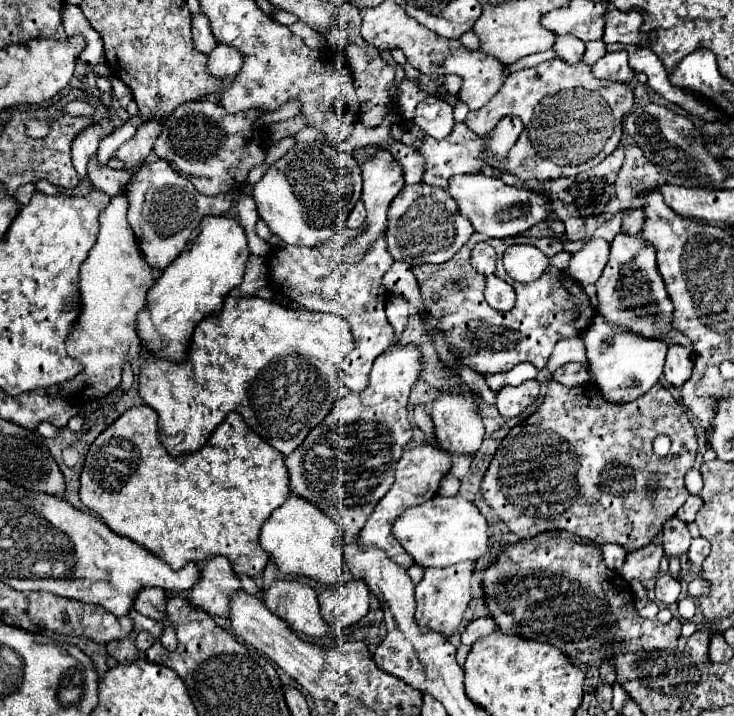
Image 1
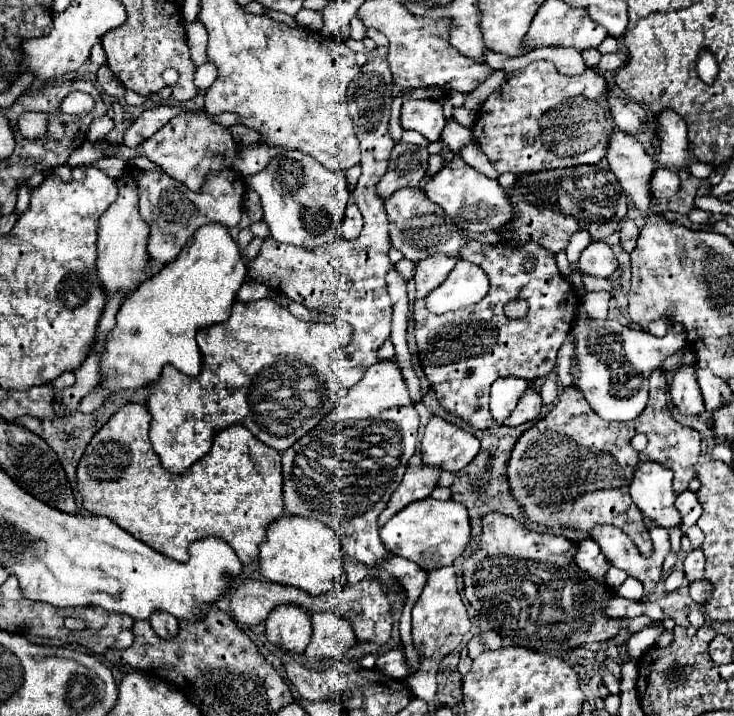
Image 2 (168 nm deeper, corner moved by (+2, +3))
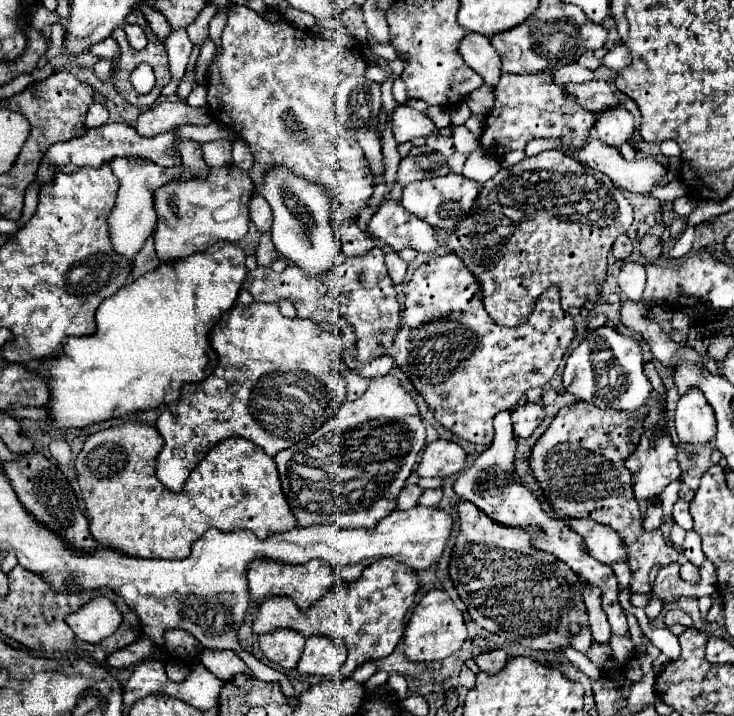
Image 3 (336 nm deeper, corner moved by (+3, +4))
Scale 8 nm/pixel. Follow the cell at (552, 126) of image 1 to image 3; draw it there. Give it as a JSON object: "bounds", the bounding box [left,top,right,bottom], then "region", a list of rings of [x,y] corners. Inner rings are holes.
{"bounds":[480,74,596,168],"region":[[[502,74],[494,88],[494,108],[486,116],[480,144],[504,168],[508,168],[526,156],[524,146],[528,140],[556,138],[564,146],[576,148],[590,136],[594,124],[596,114],[586,112],[580,104],[576,104],[566,86],[552,82],[552,74]]]}

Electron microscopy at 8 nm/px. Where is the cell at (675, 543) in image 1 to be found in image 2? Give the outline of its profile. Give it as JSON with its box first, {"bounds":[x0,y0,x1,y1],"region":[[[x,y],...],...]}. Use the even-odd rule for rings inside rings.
{"bounds":[629,461,681,529],"region":[[[657,461],[637,463],[629,495],[647,519],[657,521],[665,529],[681,527],[681,515],[675,509],[673,471],[665,465]]]}

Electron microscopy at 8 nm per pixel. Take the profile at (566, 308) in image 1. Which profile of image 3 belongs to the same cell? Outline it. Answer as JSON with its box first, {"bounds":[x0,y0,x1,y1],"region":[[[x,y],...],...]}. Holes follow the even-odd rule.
{"bounds":[388,254,574,444],"region":[[[444,254],[438,260],[432,256],[426,264],[422,264],[408,282],[404,306],[406,310],[398,328],[398,336],[388,354],[408,374],[416,390],[424,396],[428,408],[434,412],[436,420],[460,438],[474,444],[492,442],[492,418],[496,412],[512,410],[532,386],[542,388],[550,382],[574,338],[572,316],[562,310],[560,292],[556,286],[550,286],[544,290],[544,294],[540,294],[536,310],[524,324],[516,328],[504,328],[492,322],[480,298],[480,282],[476,282],[476,276],[468,270],[468,266],[464,266],[464,262],[460,262],[460,258],[456,258],[456,254]],[[436,264],[442,288],[436,288]]]}

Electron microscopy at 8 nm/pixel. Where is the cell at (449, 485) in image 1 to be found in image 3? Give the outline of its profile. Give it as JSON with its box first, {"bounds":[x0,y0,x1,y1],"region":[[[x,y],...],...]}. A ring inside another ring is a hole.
{"bounds":[420,490,442,506],"region":[[[424,490],[424,494],[420,496],[420,504],[422,506],[438,506],[442,500],[442,490]]]}

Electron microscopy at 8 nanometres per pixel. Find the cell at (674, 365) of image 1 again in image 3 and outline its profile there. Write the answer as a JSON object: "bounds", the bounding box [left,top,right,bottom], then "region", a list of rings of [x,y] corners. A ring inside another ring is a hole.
{"bounds":[674,388,716,444],"region":[[[696,388],[680,396],[676,404],[674,424],[676,424],[678,438],[682,442],[704,444],[704,442],[710,442],[716,434],[714,410],[706,402],[704,394],[700,394],[700,390]]]}

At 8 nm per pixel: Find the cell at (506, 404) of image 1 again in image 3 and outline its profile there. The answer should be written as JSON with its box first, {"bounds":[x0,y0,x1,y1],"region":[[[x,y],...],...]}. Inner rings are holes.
{"bounds":[512,402,546,438],"region":[[[522,402],[512,410],[512,424],[514,424],[514,434],[520,438],[526,438],[534,432],[534,428],[542,422],[546,416],[544,408],[536,402]]]}

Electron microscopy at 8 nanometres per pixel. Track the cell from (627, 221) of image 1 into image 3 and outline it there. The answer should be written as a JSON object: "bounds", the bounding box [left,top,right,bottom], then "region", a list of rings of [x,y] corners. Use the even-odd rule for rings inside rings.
{"bounds":[612,234,632,260],"region":[[[620,234],[620,238],[616,238],[614,246],[612,246],[612,254],[618,258],[618,260],[626,260],[632,252],[632,238],[628,234]]]}

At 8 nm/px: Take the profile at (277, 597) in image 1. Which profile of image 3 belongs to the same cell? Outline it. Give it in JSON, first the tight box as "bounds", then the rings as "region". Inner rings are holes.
{"bounds":[258,628,304,668],"region":[[[276,628],[268,634],[258,636],[260,648],[266,658],[280,664],[282,668],[294,668],[304,650],[304,636],[290,628]]]}

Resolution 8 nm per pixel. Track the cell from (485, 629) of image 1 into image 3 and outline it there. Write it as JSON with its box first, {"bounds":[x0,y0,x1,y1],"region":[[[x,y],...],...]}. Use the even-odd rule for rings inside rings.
{"bounds":[474,648,508,674],"region":[[[496,648],[496,650],[488,650],[488,652],[478,654],[474,660],[476,660],[476,664],[478,664],[480,670],[484,670],[488,674],[496,674],[506,664],[506,658],[508,658],[506,652],[502,648]]]}

